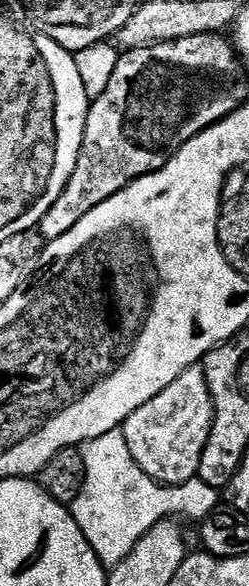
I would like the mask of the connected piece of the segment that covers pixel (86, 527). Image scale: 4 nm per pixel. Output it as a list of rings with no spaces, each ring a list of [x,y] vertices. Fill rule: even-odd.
[[[123,429],[106,432],[83,443],[79,449],[86,460],[86,484],[70,509],[78,528],[82,528],[82,536],[86,536],[90,548],[94,548],[106,568],[126,560],[126,556],[134,552],[134,544],[138,544],[154,524],[175,518],[203,520],[218,508],[218,492],[210,488],[210,484],[197,481],[195,486],[192,482],[166,486],[146,476],[138,460],[130,456],[130,444],[126,444]],[[192,488],[196,489],[196,506],[192,506]]]

